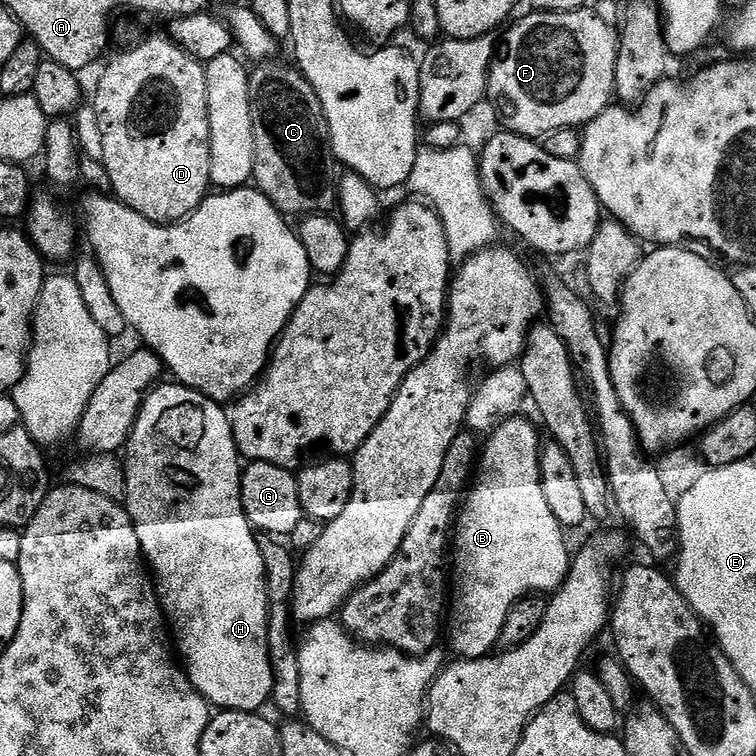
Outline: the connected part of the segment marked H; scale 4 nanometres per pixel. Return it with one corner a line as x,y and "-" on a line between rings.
161,383
148,393
144,405
132,427
132,433
122,452
124,477
126,478
126,494
122,501
128,509
130,518
136,527
140,551
154,577
156,595
160,598
160,606
164,609
171,635
174,637
174,648
182,661
190,682
194,685
209,705
216,710
229,712
260,712
263,704
272,699
272,663
268,653
268,575
262,562
262,550
257,533
252,523
246,518
242,498
240,497
240,478
242,475
242,457
236,449
236,439
232,433
232,422
229,413
221,405
201,392
185,388
179,383

